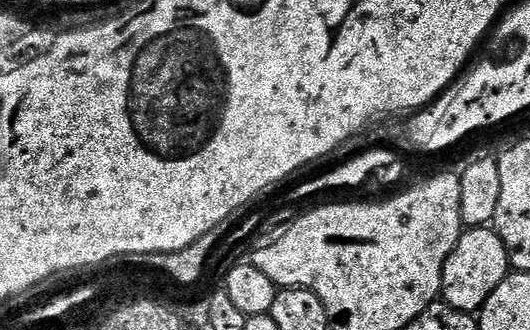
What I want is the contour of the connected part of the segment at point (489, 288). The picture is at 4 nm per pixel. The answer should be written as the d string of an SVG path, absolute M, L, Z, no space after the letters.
M471 227L459 236L457 247L449 255L443 268L442 300L463 313L478 314L485 299L507 278L509 262L507 248L491 227Z

